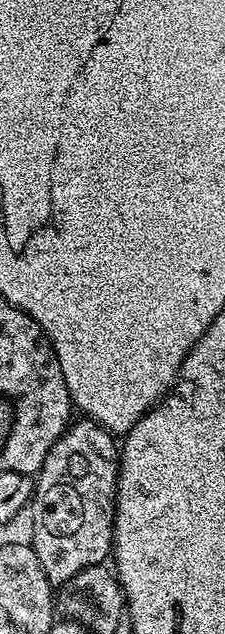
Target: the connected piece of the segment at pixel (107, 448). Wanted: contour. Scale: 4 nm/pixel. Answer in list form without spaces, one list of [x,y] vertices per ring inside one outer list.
[[[84,416],[79,419],[81,422],[73,421],[63,436],[57,440],[50,448],[46,460],[41,464],[38,473],[34,478],[34,493],[30,503],[30,514],[32,510],[32,539],[30,545],[32,551],[38,556],[38,560],[45,564],[51,562],[64,562],[68,572],[85,570],[91,566],[101,565],[105,561],[104,557],[112,554],[112,526],[116,522],[116,476],[118,473],[118,442],[113,435],[109,434],[104,427]]]

